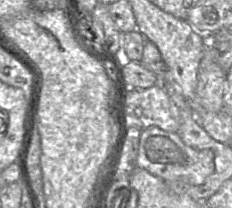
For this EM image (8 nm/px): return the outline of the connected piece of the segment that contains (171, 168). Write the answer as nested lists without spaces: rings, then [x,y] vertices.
[[[151,127],[141,130],[137,167],[144,169],[163,181],[180,181],[190,185],[201,185],[214,172],[214,153],[187,146],[178,135]]]

